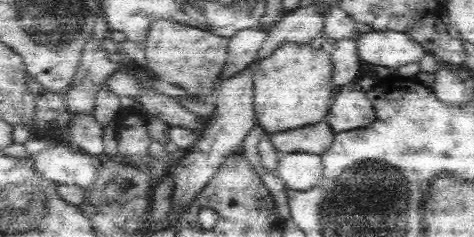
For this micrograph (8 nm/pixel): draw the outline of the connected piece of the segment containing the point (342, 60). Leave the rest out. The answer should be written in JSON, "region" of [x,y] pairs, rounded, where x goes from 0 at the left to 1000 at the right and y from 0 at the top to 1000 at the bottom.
{"region":[[[717,169],[705,186],[694,249],[700,266],[700,354],[705,384],[717,380],[728,354],[755,342],[762,249],[755,241],[753,190],[745,169]]]}

